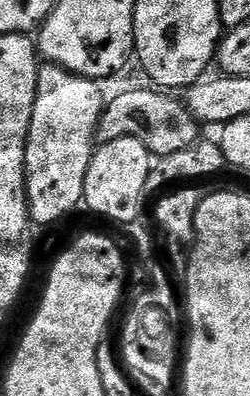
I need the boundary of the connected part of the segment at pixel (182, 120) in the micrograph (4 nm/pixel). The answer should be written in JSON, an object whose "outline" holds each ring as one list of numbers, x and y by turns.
{"outline":[[158,88,127,89,115,98,108,100,103,106,103,114,95,132,96,146,113,143,113,139,132,137,145,143,147,150,156,158,173,155,173,151,185,151,185,147,195,144,200,140,200,122,187,109,178,96]]}

